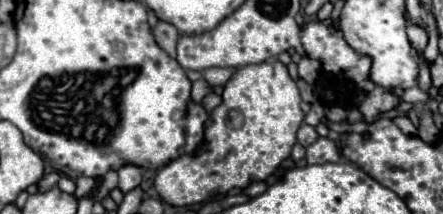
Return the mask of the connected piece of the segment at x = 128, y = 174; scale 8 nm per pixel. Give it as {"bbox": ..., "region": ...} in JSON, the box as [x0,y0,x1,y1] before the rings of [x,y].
{"bbox":[119,166,143,194],"region":[[[123,166],[119,172],[119,190],[123,194],[135,190],[141,182],[141,174],[143,174],[143,168],[137,168],[137,166]]]}

